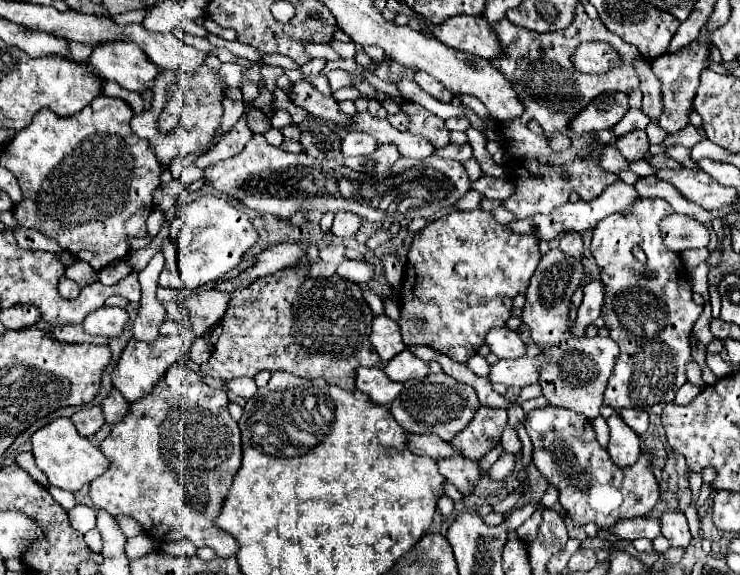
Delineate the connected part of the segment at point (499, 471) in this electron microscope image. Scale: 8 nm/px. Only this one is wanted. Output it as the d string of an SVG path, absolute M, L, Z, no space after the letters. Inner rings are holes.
M503 454L503 456L487 470L487 476L489 476L491 482L501 482L501 480L505 480L505 478L513 472L513 468L515 468L515 458L513 458L513 454Z

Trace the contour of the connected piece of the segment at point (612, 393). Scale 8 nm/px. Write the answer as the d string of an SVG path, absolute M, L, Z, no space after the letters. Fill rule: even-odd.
M661 198L637 200L631 214L607 216L593 230L589 248L601 268L601 284L605 288L603 318L597 318L594 325L607 326L609 336L621 350L605 390L605 404L615 412L621 408L641 408L649 414L661 414L665 404L673 402L675 392L687 382L685 364L691 360L689 336L703 306L697 306L691 298L691 284L686 270L679 265L679 254L665 248L661 240L659 222L669 214L673 214L673 208ZM633 246L641 246L647 256L645 264L637 262L631 252ZM635 268L647 268L657 276L643 280Z

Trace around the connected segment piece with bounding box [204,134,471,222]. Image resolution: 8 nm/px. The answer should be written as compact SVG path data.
M253 134L241 154L217 162L204 170L204 183L225 196L239 198L247 208L275 214L283 220L297 212L353 212L369 222L401 222L433 218L441 208L453 206L471 190L471 180L461 162L429 156L425 160L399 158L391 172L381 176L359 174L335 160L321 160L291 154L269 146L263 134Z

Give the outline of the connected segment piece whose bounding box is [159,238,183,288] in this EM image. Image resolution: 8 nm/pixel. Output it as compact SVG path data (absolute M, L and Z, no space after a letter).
M167 238L163 240L163 254L165 254L165 268L159 276L159 286L163 288L181 288L181 278L177 272L177 258L175 258L175 246Z

